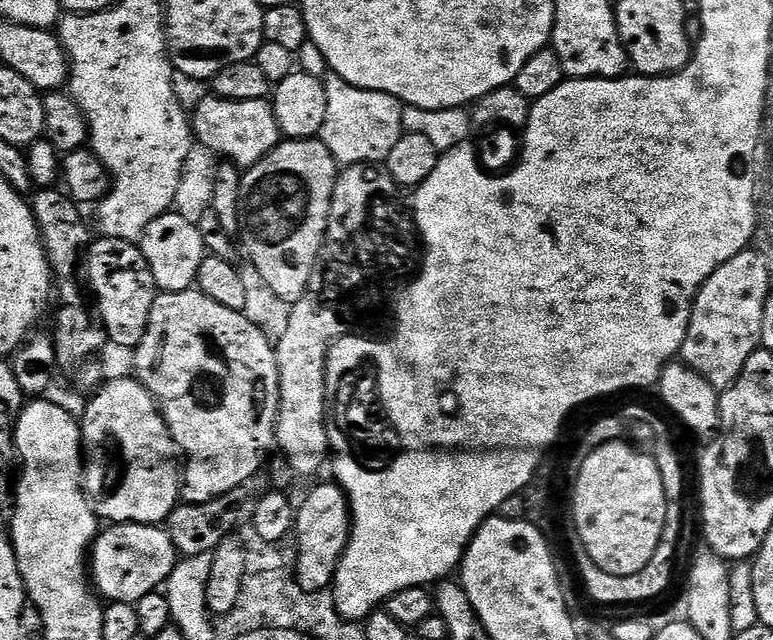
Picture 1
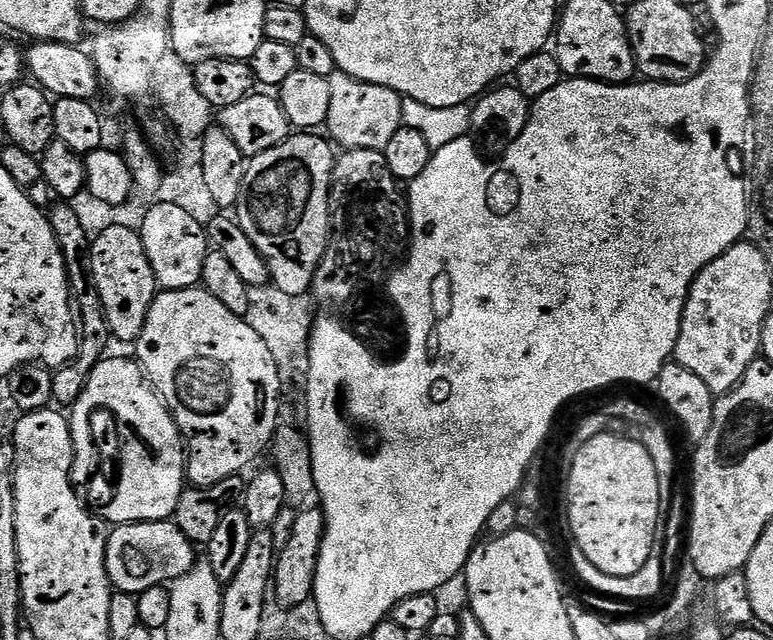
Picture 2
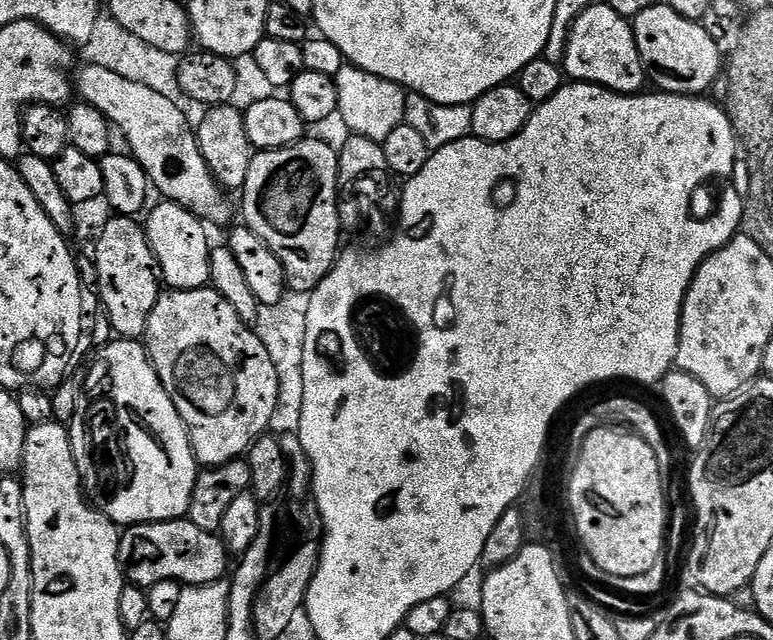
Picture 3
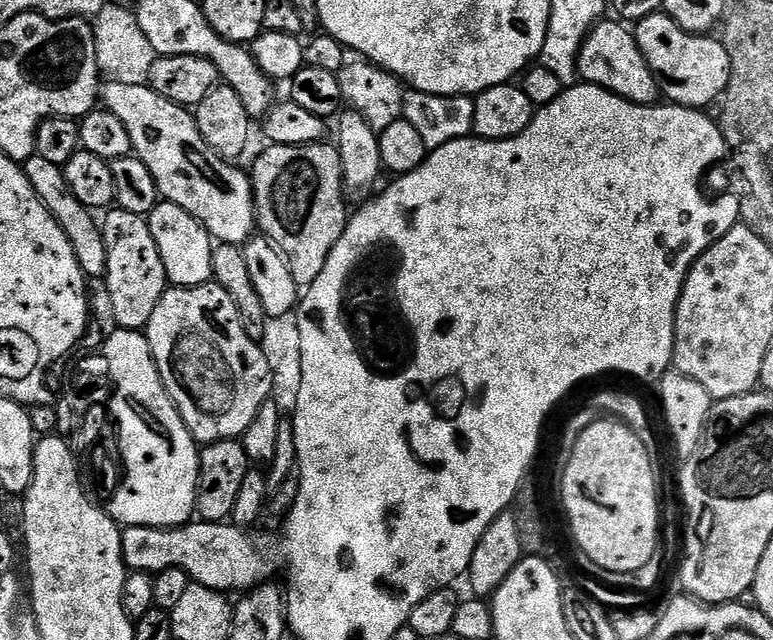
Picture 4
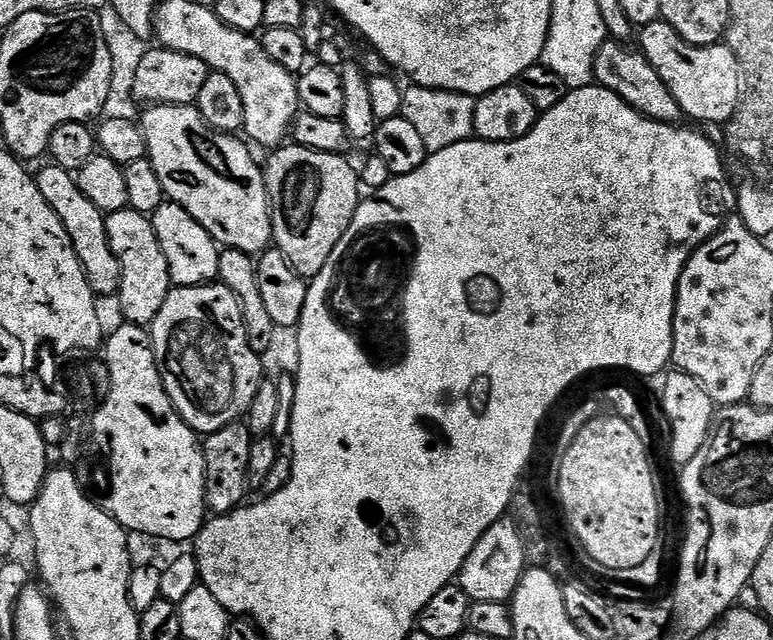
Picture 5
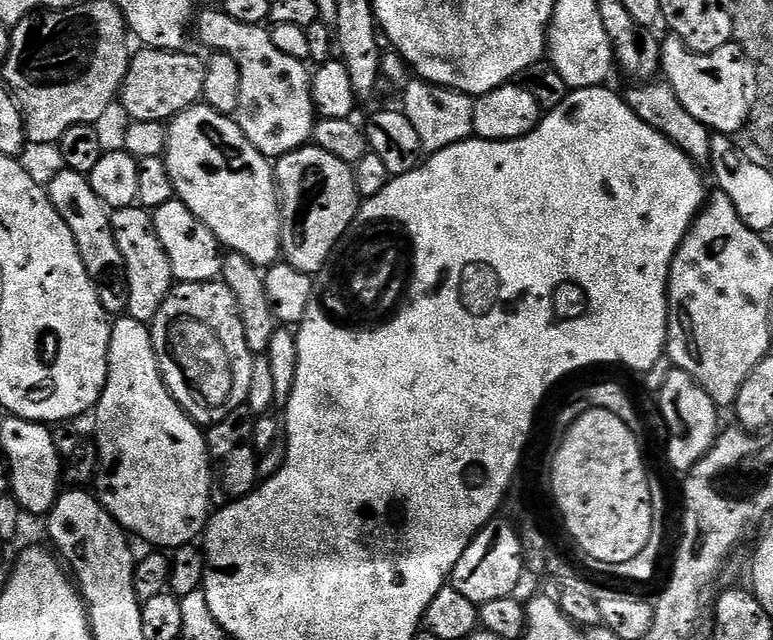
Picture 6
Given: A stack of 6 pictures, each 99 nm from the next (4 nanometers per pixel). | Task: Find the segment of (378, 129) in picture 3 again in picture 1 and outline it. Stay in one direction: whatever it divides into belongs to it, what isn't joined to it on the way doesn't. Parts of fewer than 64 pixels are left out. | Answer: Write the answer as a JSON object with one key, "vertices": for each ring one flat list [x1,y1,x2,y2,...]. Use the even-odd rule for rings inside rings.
{"vertices":[[341,76,323,77,326,92,326,120,322,122,319,139,335,158,337,165,375,164,387,161,390,150,399,142,404,132,402,105,390,94,359,88]]}

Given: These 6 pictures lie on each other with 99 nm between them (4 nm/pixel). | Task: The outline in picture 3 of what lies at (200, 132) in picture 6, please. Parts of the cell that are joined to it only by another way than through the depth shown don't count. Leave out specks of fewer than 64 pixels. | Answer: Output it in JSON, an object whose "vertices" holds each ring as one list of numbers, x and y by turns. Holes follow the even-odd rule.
{"vertices":[[85,63,84,68,77,67,74,72,74,92,83,103,94,106,107,118,117,133,124,135,128,143,127,151,146,170,151,187,161,192,165,201,180,204,183,208,189,208,194,213,203,214,205,217,217,216,224,220,228,216,228,204,224,201,225,189,221,188,210,174,206,162,200,153,200,147,196,141,194,129,187,124,182,112,170,102,166,94,160,92,159,87,143,80,131,80,106,70,103,66]]}

